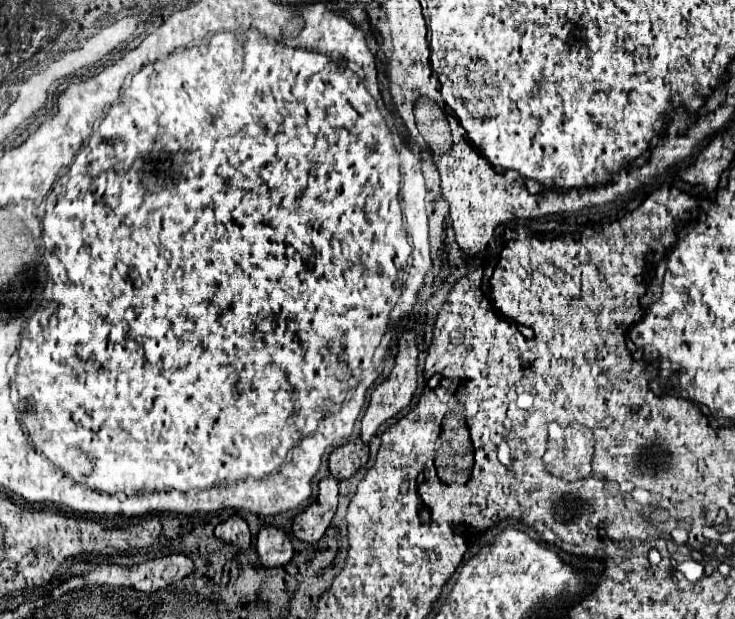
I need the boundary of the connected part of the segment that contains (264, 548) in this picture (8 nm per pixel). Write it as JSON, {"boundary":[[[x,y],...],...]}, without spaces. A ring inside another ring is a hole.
{"boundary":[[[260,526],[256,550],[258,550],[260,562],[266,568],[284,566],[294,556],[294,548],[292,548],[290,536],[286,534],[286,530],[274,528],[274,526]]]}

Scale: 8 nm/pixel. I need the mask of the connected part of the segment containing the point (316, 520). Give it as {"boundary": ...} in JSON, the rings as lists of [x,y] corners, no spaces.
{"boundary":[[[328,476],[320,480],[316,500],[294,518],[292,528],[294,536],[308,544],[318,542],[324,536],[326,528],[330,526],[330,520],[336,512],[336,502],[338,502],[338,480],[334,476]]]}

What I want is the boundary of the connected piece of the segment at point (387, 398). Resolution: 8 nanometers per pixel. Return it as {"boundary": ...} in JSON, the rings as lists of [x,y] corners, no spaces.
{"boundary":[[[408,330],[404,332],[400,338],[398,338],[398,354],[396,354],[396,364],[390,372],[390,376],[380,382],[374,390],[372,390],[372,398],[370,398],[370,404],[366,408],[366,414],[362,418],[362,432],[360,432],[360,438],[364,442],[368,442],[380,424],[384,424],[386,420],[394,418],[400,410],[404,410],[406,406],[410,406],[410,400],[412,400],[412,394],[416,390],[416,360],[418,360],[418,350],[416,350],[416,342],[414,342],[414,332]]]}

